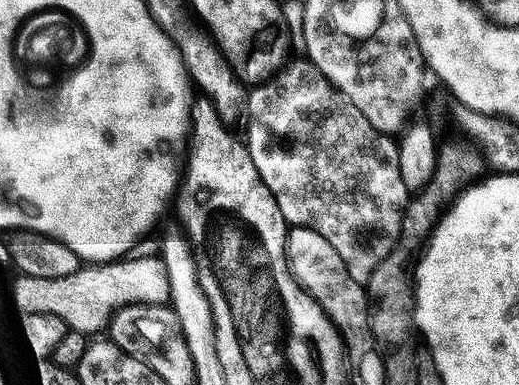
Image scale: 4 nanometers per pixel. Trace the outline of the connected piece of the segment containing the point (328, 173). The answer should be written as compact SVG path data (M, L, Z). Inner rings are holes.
M307 59L293 60L247 94L250 115L246 144L258 173L276 194L284 220L292 227L318 231L344 259L351 277L371 278L374 267L396 246L410 200L409 182L402 179L397 142L376 129L345 93Z

